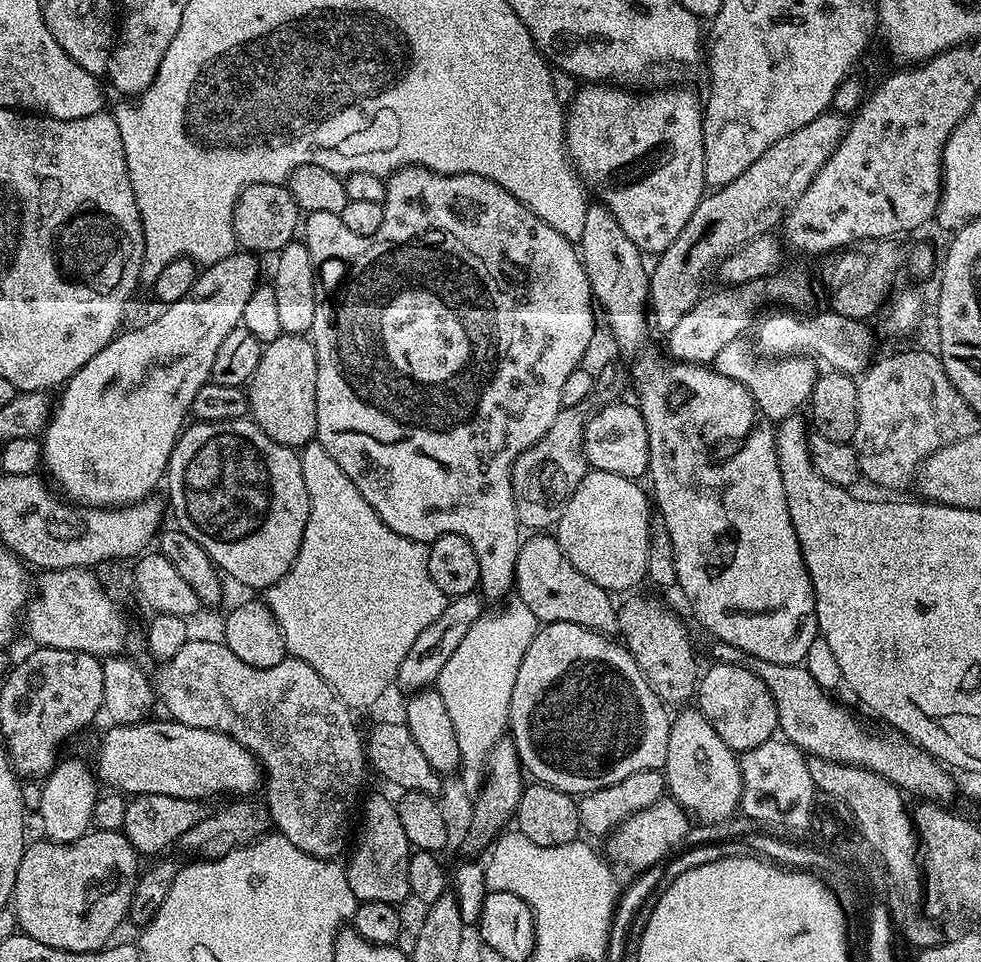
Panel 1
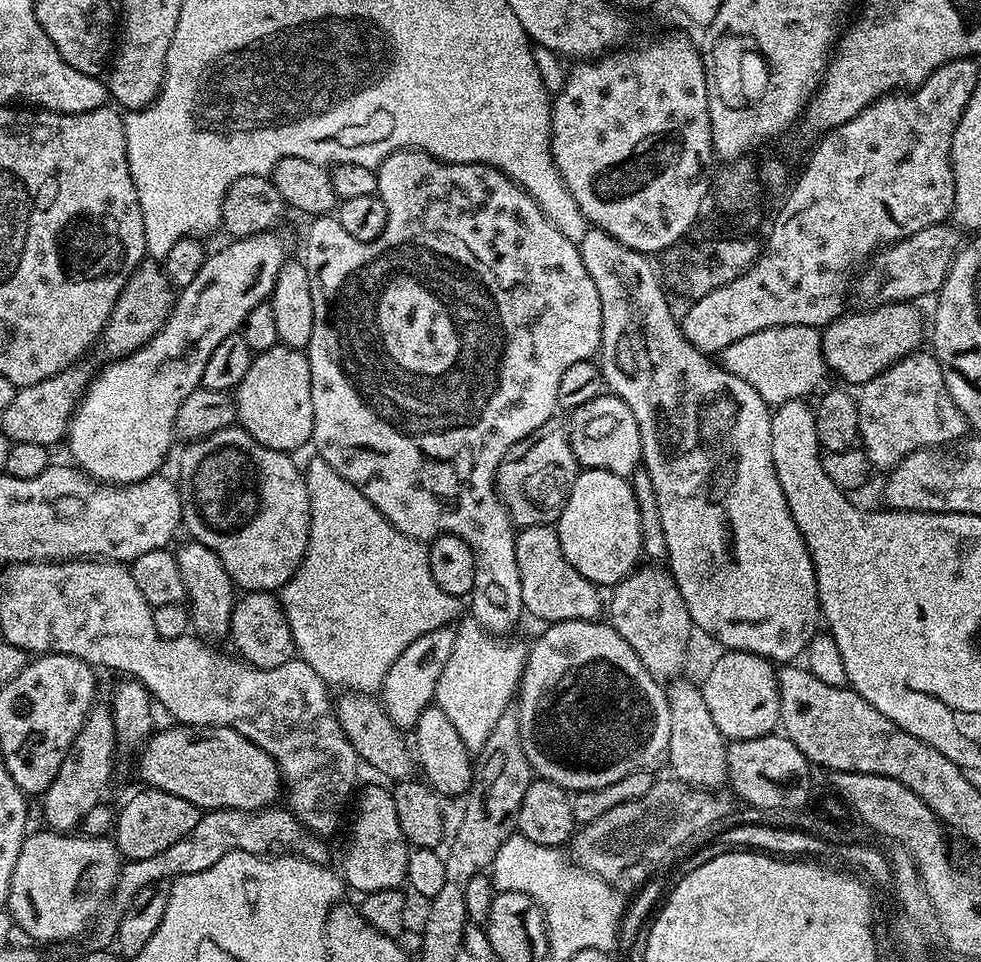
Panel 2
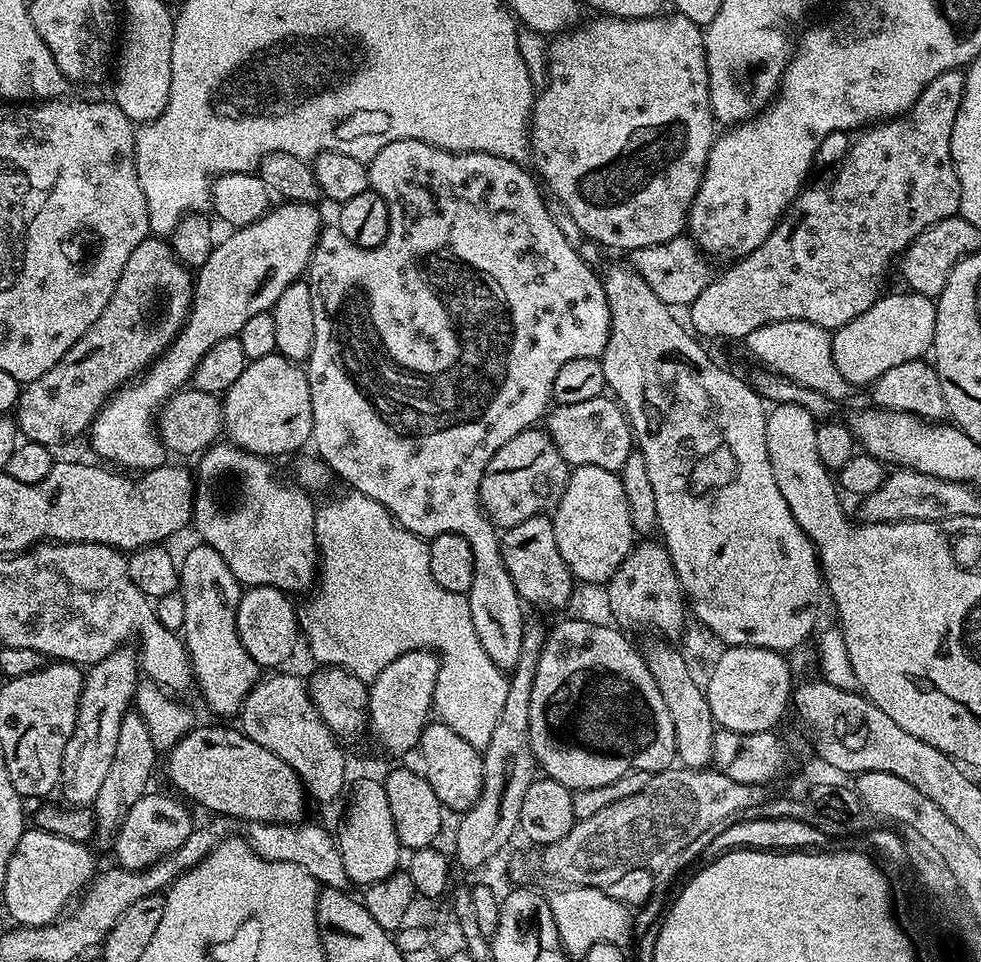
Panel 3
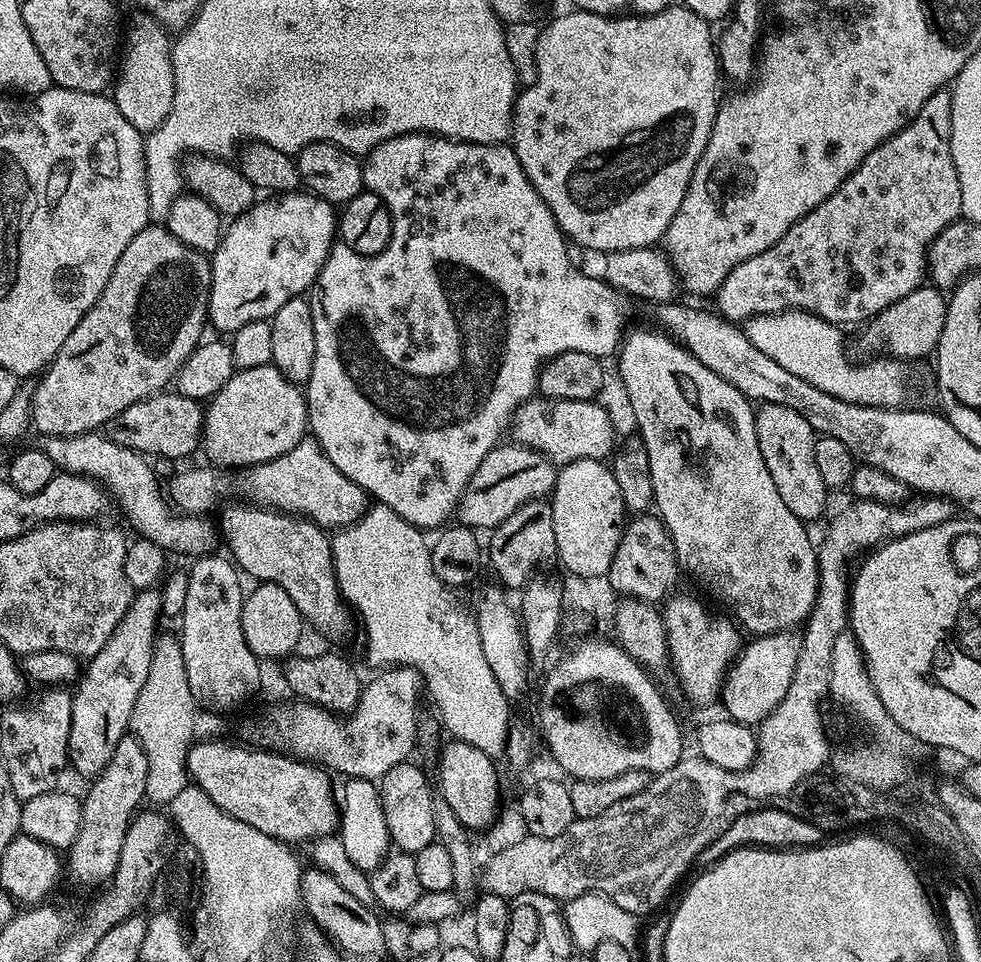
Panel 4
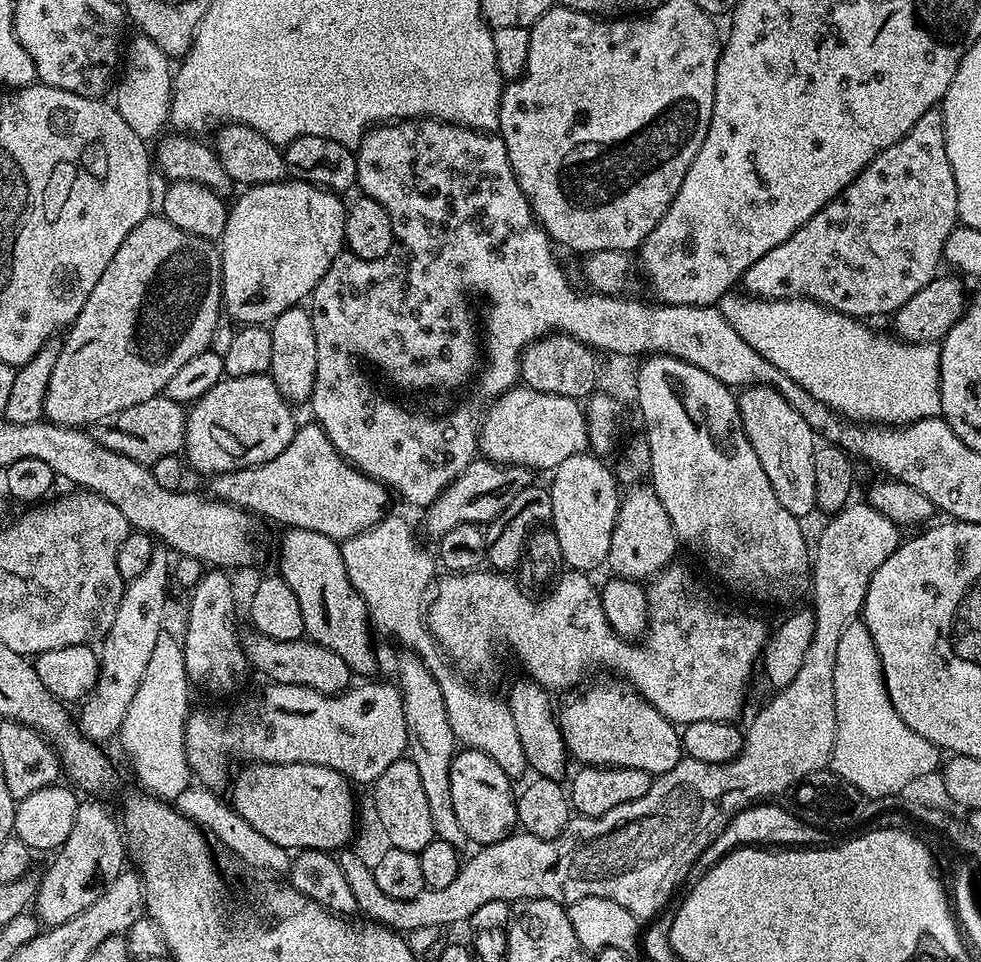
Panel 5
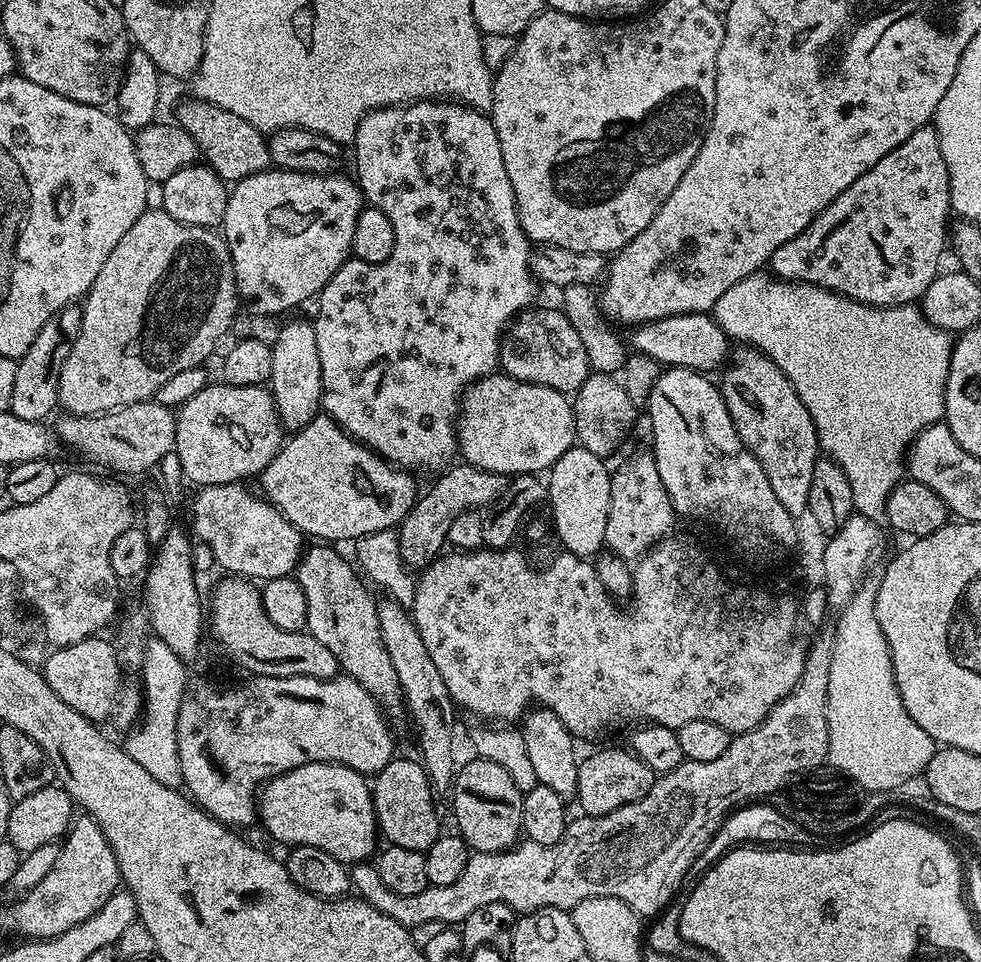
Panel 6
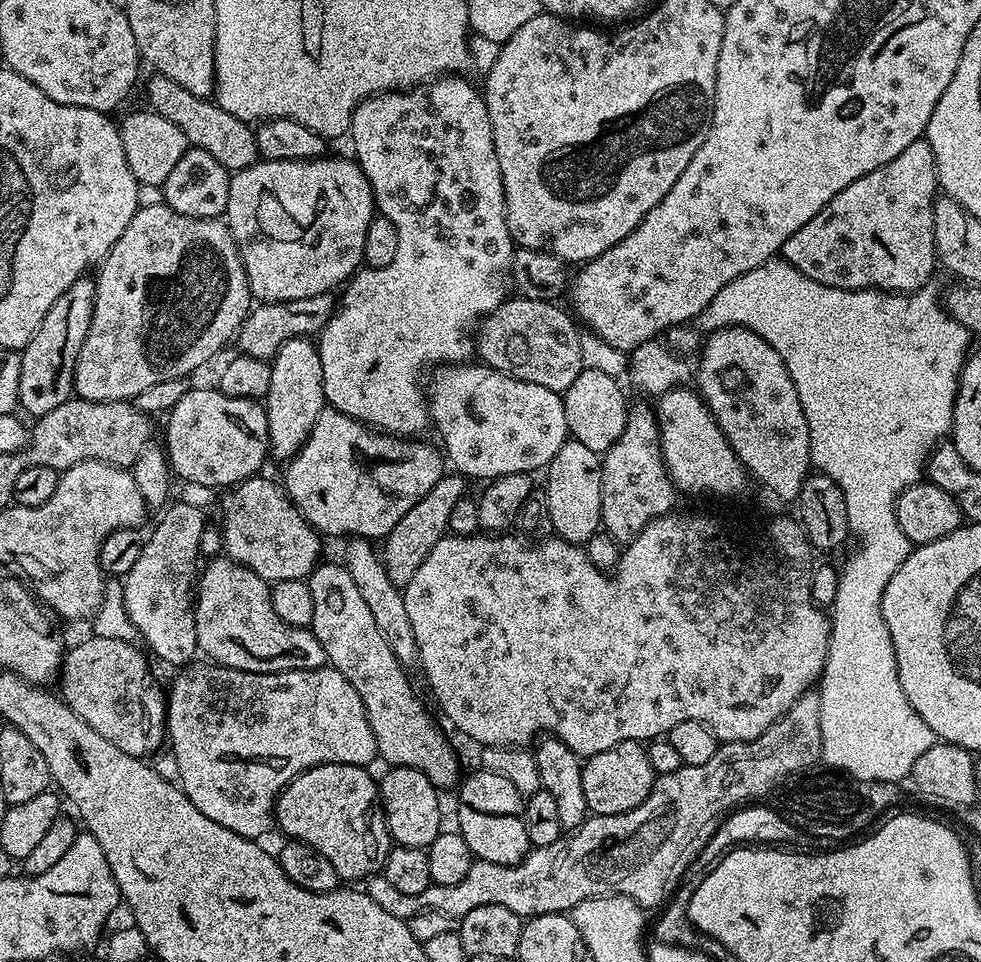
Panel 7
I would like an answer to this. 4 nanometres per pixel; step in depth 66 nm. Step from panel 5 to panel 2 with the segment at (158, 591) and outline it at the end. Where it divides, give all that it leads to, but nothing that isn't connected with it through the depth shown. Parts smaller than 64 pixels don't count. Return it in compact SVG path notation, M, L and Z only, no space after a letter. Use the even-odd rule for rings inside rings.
M97 703L88 711L78 738L70 746L54 782L42 794L44 800L44 820L53 832L71 833L84 823L86 814L94 810L96 804L105 799L104 791L108 788L108 779L112 776L112 759L117 759L116 735L111 707L107 703Z

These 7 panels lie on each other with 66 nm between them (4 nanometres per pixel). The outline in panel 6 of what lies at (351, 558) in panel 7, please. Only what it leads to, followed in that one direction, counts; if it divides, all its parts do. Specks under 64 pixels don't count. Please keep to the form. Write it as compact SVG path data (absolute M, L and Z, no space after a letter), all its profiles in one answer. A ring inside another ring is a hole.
M384 598L377 603L376 613L378 626L382 630L382 646L386 646L386 654L390 654L390 663L400 683L403 707L408 707L408 716L416 727L416 740L420 743L419 759L424 765L428 781L432 783L433 793L447 793L460 765L470 763L476 756L469 729L464 729L456 721L458 709L446 690L446 684L442 682L442 674L438 674L438 669L434 667L430 650L426 650L426 642L422 642L422 634L418 634L405 605Z

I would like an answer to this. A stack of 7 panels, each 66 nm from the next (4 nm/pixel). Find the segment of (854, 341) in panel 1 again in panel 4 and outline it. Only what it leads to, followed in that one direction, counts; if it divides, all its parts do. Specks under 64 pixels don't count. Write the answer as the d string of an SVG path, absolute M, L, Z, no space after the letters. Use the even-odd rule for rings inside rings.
M935 286L915 288L906 298L898 298L894 306L886 306L877 316L863 325L860 348L864 354L879 354L901 362L931 357L936 351L936 343L946 322L948 302L945 293Z

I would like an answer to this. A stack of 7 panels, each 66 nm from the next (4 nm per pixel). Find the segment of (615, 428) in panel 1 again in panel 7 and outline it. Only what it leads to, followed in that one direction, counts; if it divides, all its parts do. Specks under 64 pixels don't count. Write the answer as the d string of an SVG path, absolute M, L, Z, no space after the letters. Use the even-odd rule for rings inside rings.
M483 362L440 366L434 375L432 388L430 384L430 416L434 428L440 431L439 443L446 453L447 463L451 467L453 464L456 467L453 469L469 481L491 482L499 476L519 472L536 474L539 468L540 471L547 469L554 454L558 454L564 441L569 439L564 397L559 392L546 390L546 386L534 382L522 382L505 372L489 368Z

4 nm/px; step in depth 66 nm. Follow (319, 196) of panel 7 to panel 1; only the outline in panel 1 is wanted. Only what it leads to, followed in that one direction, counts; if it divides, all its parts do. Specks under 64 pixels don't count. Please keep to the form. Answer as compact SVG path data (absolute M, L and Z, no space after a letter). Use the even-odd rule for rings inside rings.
M237 250L222 258L222 262L207 265L197 275L186 298L167 305L160 310L164 312L146 321L141 328L121 331L63 385L60 405L51 409L48 427L42 433L42 464L52 471L55 487L71 503L85 508L123 508L126 504L149 499L159 484L161 487L194 394L211 381L214 357L218 346L226 342L226 334L241 327L246 302L250 302L250 294L261 279L256 260L253 253Z

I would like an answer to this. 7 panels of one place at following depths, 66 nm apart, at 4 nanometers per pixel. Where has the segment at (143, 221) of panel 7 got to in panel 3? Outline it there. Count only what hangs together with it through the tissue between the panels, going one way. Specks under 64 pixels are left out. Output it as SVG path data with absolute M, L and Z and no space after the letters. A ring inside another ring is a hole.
M160 238L143 240L130 254L126 266L122 266L122 278L118 278L118 286L114 286L114 294L110 294L110 302L106 302L106 310L62 354L62 358L42 378L30 382L20 394L20 401L14 409L14 419L24 440L33 440L39 444L57 446L63 440L72 440L89 431L93 420L103 410L105 404L125 387L148 371L148 367L158 357L167 352L181 328L188 321L188 313L192 311L192 293L194 276L184 263L172 252L171 243Z

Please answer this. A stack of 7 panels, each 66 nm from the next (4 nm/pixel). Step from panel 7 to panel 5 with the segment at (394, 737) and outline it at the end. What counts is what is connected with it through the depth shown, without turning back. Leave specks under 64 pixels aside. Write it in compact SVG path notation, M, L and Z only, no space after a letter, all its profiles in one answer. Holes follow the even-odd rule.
M289 528L280 540L280 568L278 575L294 590L294 598L298 598L298 606L302 606L302 622L307 639L321 644L323 648L334 650L342 662L353 674L360 678L368 678L376 668L376 652L372 649L373 629L370 627L368 607L358 594L358 590L350 582L346 564L340 553L341 545L337 541L326 538L326 534L318 534L314 530Z

